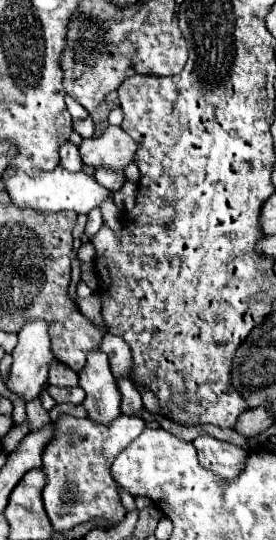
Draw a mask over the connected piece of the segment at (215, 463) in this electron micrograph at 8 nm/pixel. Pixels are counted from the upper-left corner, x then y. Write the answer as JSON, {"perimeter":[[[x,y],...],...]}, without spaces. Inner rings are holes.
{"perimeter":[[[210,435],[194,439],[194,447],[198,451],[198,463],[224,479],[238,477],[238,473],[242,473],[246,465],[248,453],[244,449],[230,445],[226,441],[218,441]]]}

